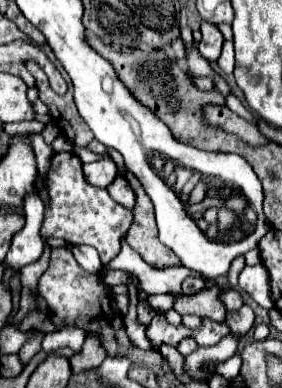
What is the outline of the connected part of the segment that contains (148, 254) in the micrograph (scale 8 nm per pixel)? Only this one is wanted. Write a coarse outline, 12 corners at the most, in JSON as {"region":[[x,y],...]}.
{"region":[[129,170],[137,202],[125,236],[141,258],[157,268],[179,266],[179,258],[157,238],[151,198]]}

